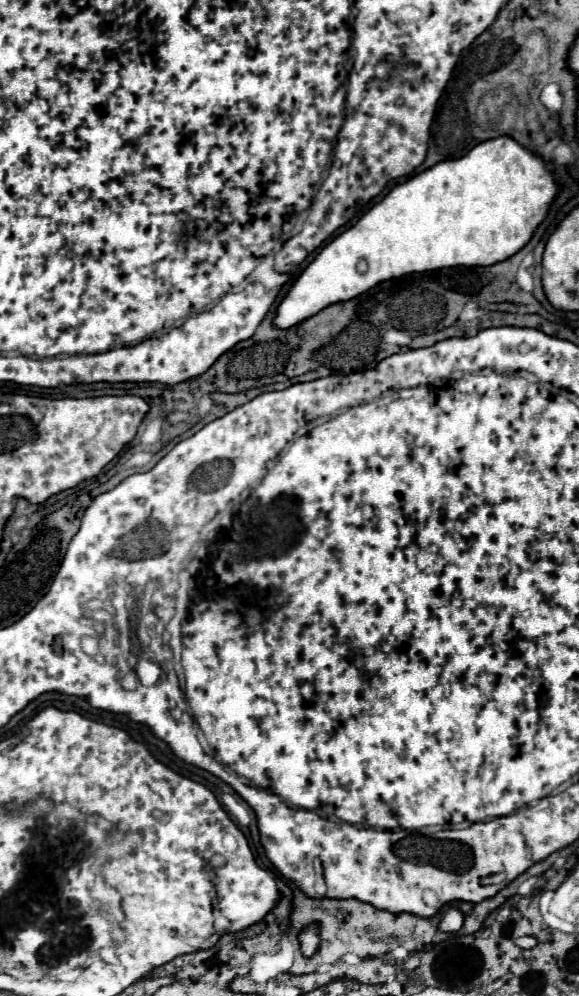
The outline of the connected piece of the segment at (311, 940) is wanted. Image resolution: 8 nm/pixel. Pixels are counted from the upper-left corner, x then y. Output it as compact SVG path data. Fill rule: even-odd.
M310 925L308 929L304 929L302 933L300 933L300 947L302 947L302 953L306 955L306 957L310 957L316 949L318 949L318 929L316 929L316 925Z

